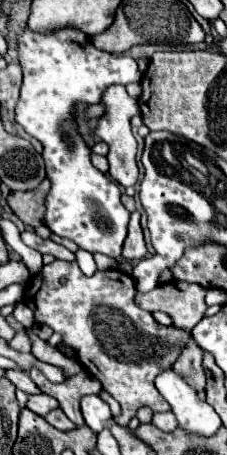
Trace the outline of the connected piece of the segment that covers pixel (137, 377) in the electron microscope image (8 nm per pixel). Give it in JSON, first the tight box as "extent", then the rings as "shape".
{"extent":[25,260,187,426],"shape":[[[55,260],[33,276],[33,286],[25,296],[25,302],[35,308],[35,320],[63,336],[63,344],[75,350],[79,362],[87,368],[85,372],[93,374],[93,366],[99,370],[101,378],[97,380],[121,404],[123,412],[115,418],[119,426],[127,426],[141,406],[149,406],[153,412],[170,410],[155,388],[155,378],[169,370],[187,346],[187,332],[161,326],[151,312],[135,302],[135,294],[133,278],[121,270],[85,276],[77,262]]]}

